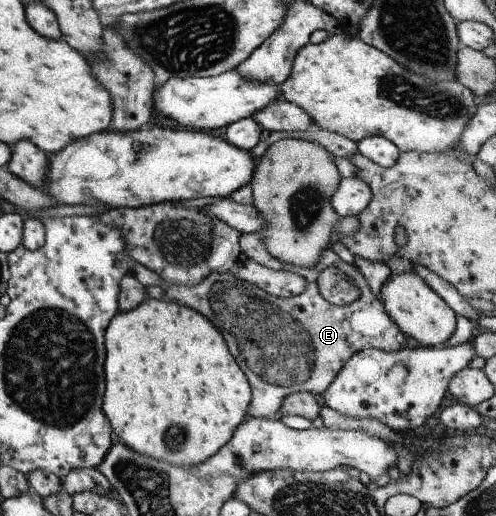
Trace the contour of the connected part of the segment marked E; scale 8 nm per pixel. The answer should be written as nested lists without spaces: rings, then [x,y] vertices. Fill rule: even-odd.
[[[261,232],[241,234],[238,244],[242,247],[242,258],[253,260],[255,263],[270,270],[286,270],[297,272],[306,279],[306,288],[296,296],[276,298],[257,286],[243,282],[229,272],[211,272],[199,283],[192,286],[171,285],[163,296],[164,299],[173,300],[181,305],[192,307],[199,314],[204,315],[213,327],[220,331],[225,340],[229,353],[235,363],[242,369],[247,378],[251,399],[246,411],[246,417],[271,418],[278,416],[278,409],[282,399],[293,392],[303,392],[313,395],[322,394],[327,386],[335,379],[344,363],[353,354],[368,348],[375,348],[382,352],[398,352],[405,348],[405,334],[397,324],[387,315],[383,304],[377,296],[372,294],[368,283],[356,266],[349,265],[341,260],[330,247],[323,248],[318,260],[309,267],[291,265],[273,257],[264,246],[265,236]],[[326,267],[338,267],[357,286],[360,296],[349,305],[336,306],[325,301],[318,292],[316,277],[318,272]]]

